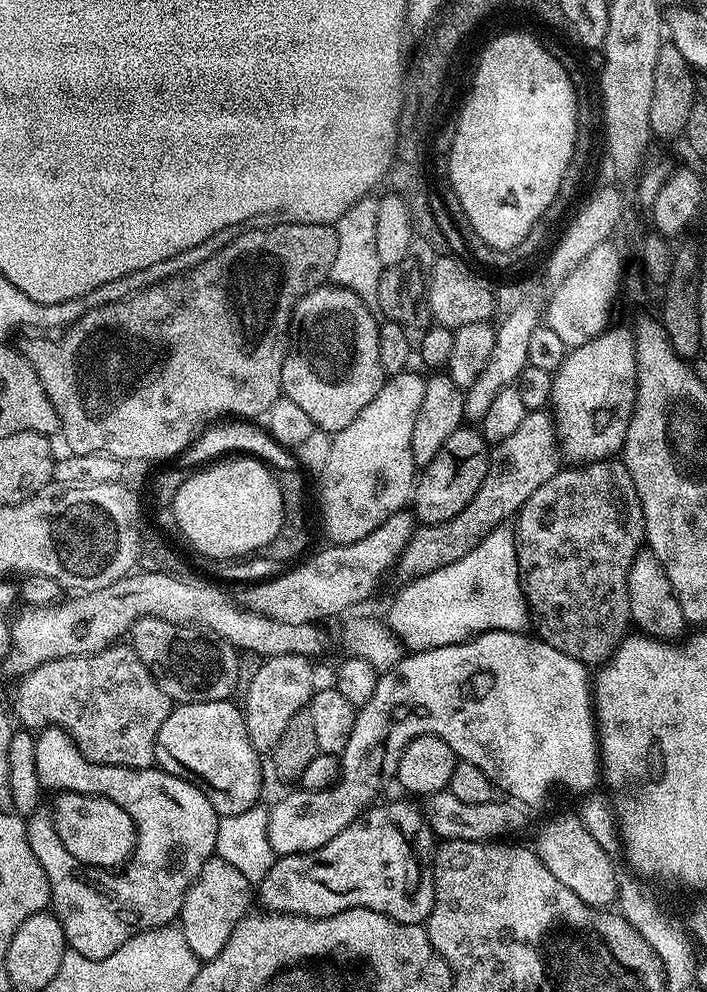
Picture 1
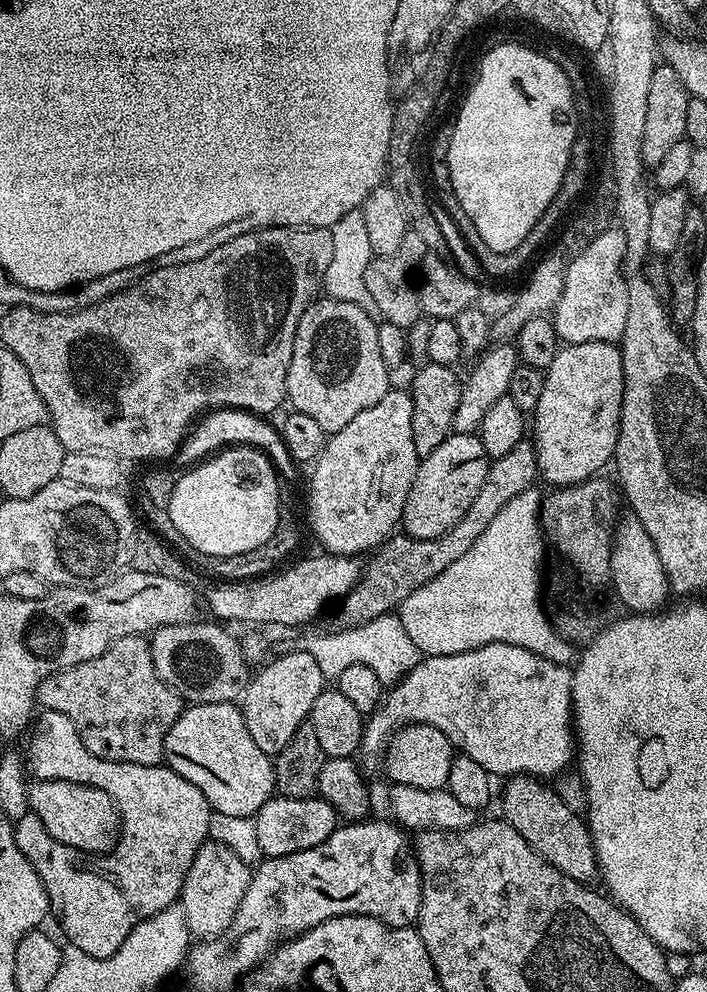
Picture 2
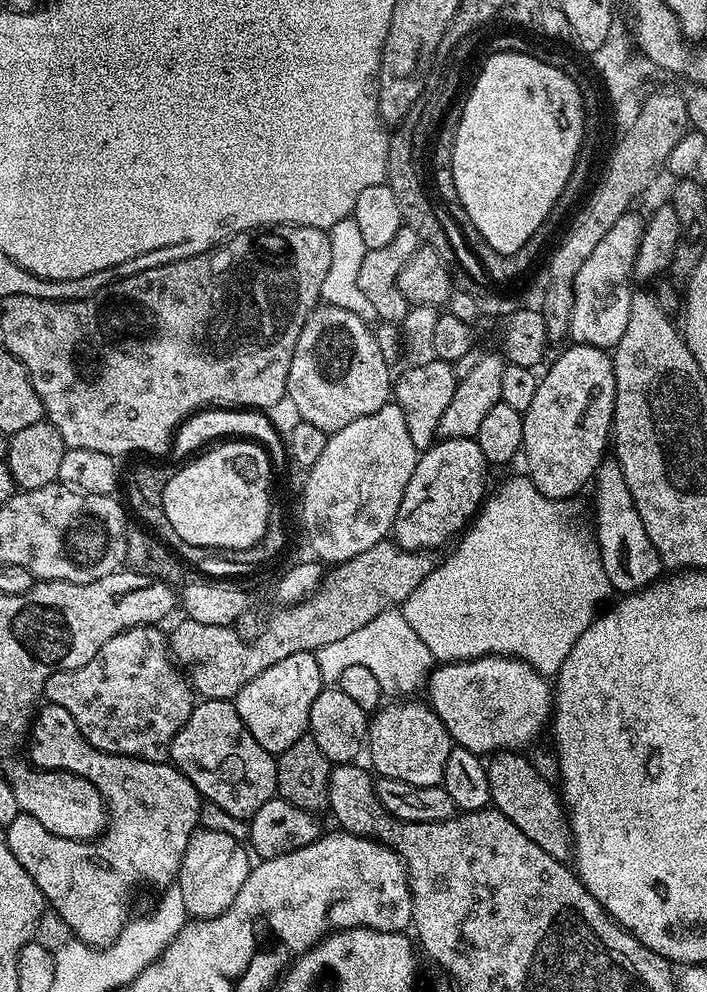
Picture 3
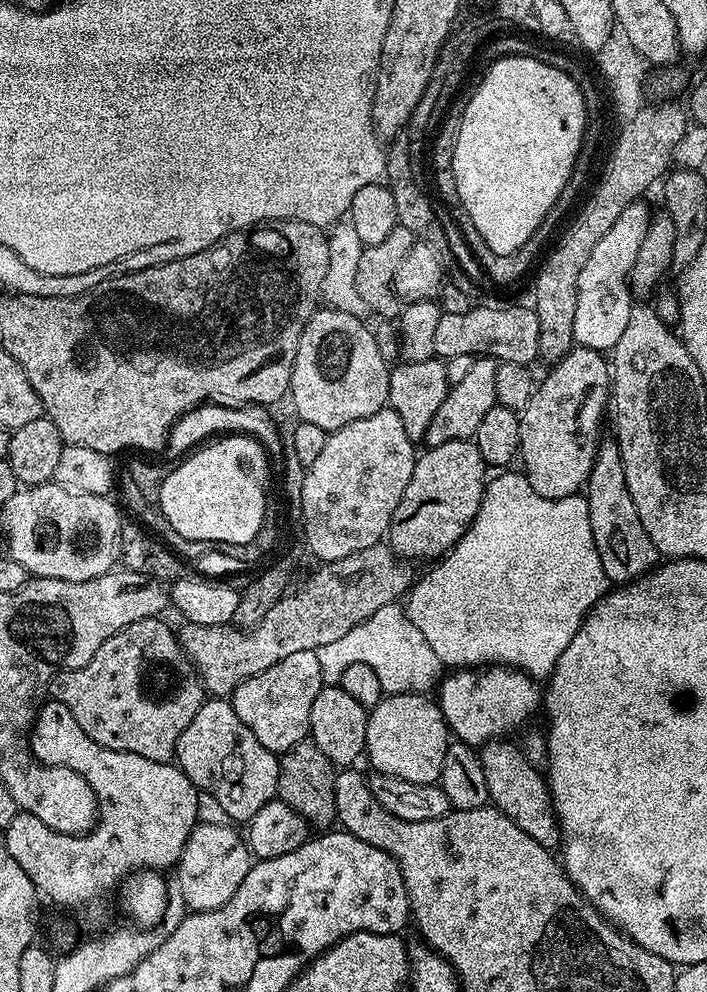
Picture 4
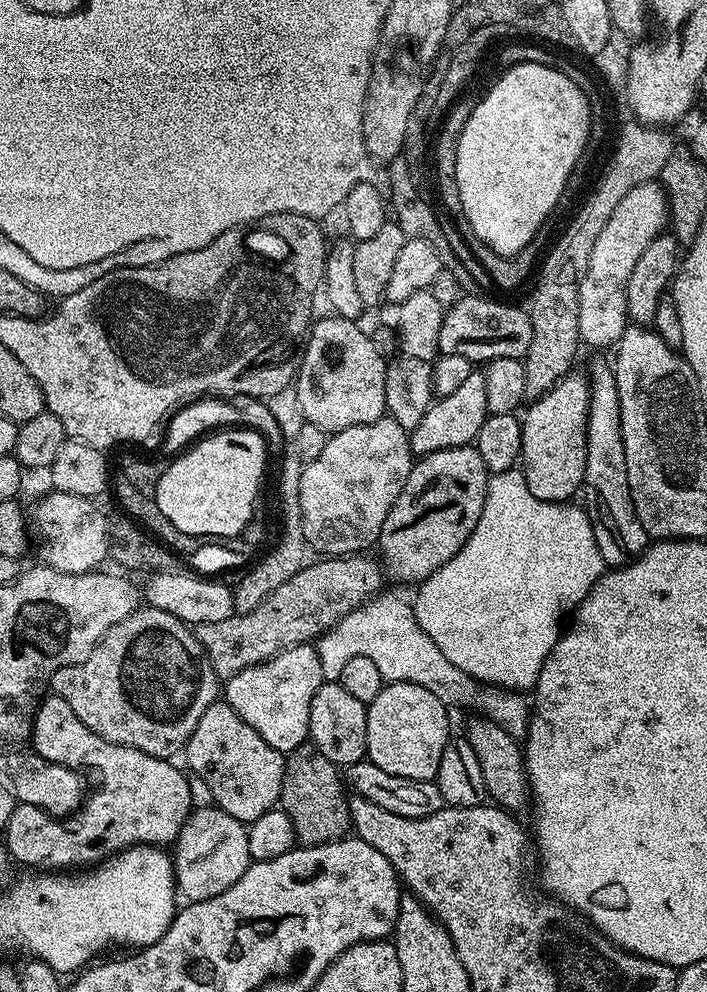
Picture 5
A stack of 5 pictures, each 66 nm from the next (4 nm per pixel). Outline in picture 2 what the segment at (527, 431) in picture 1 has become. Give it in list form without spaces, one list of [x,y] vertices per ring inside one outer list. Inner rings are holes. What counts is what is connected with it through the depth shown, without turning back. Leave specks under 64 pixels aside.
[[[531,443],[514,446],[510,454],[502,454],[502,458],[492,460],[488,465],[486,482],[482,482],[482,490],[478,490],[470,510],[466,510],[466,514],[462,514],[462,518],[454,527],[446,530],[446,534],[421,540],[407,534],[393,534],[375,549],[371,557],[373,560],[363,565],[360,581],[339,601],[342,622],[340,624],[366,624],[379,616],[395,613],[400,604],[406,602],[410,594],[414,594],[414,590],[426,586],[426,582],[438,578],[438,574],[442,574],[446,566],[458,562],[458,558],[462,558],[462,554],[466,554],[466,550],[470,550],[470,546],[478,542],[482,530],[486,530],[486,526],[494,520],[494,514],[498,514],[498,510],[502,510],[502,506],[510,502],[510,498],[522,494],[522,490],[533,487],[537,480],[536,450]]]

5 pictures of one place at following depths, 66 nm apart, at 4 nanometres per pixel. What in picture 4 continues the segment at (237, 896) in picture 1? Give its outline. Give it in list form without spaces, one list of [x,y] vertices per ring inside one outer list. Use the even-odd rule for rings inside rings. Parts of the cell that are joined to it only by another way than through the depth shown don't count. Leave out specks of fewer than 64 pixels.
[[[197,823],[192,829],[192,833],[188,835],[186,846],[180,855],[180,863],[175,865],[174,876],[175,883],[179,884],[182,890],[182,898],[184,899],[185,909],[194,912],[209,912],[218,906],[222,906],[226,902],[230,902],[230,898],[234,898],[234,890],[238,890],[238,886],[242,886],[242,878],[246,878],[249,868],[252,867],[254,860],[250,855],[249,845],[235,832],[231,823],[222,826],[214,826],[213,824]]]

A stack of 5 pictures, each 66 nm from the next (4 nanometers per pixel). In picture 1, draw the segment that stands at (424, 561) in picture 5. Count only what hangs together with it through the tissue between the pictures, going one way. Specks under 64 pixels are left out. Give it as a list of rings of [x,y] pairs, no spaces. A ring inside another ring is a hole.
[[[462,426],[454,430],[454,434],[442,442],[442,450],[438,450],[419,473],[414,489],[415,519],[421,525],[441,524],[466,510],[474,494],[478,494],[478,486],[482,486],[482,478],[486,478],[489,455],[490,445],[475,427]]]

